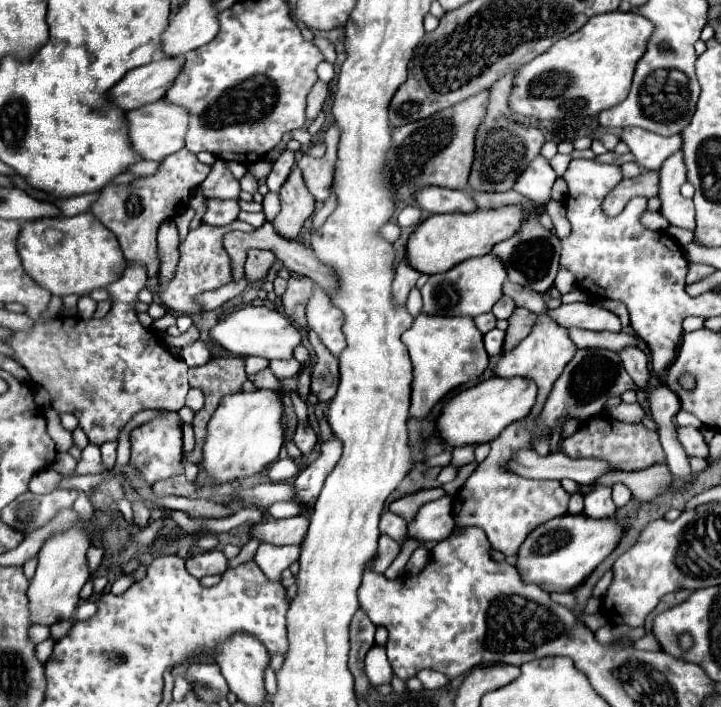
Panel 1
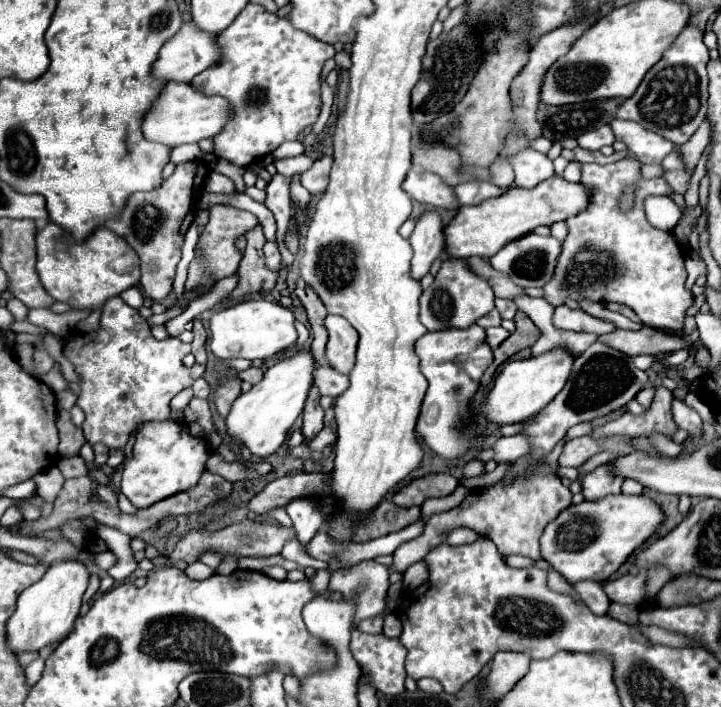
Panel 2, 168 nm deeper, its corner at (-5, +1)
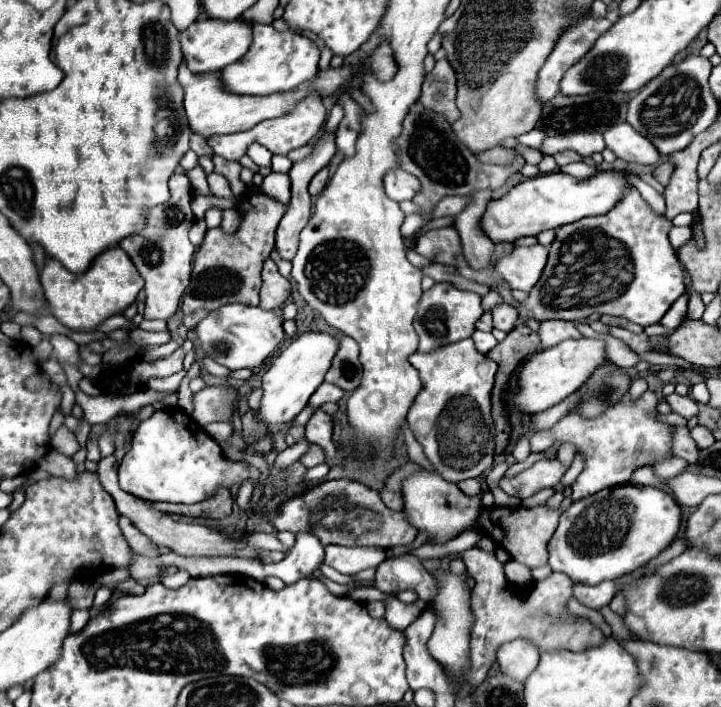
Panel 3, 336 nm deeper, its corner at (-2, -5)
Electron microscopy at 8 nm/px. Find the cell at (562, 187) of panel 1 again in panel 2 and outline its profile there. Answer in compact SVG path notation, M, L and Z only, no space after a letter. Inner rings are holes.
M571 161L565 168L562 177L569 182L579 182L581 177L580 165L577 161Z

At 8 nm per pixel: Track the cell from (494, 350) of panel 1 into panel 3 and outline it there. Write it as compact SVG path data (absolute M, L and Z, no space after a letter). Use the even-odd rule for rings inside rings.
M475 330L473 332L473 342L475 342L475 348L481 352L481 354L487 354L489 350L493 350L497 346L497 340L491 332L481 332L481 330Z

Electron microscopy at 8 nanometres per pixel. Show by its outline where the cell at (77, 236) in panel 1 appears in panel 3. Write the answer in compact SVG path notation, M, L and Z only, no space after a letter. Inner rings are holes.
M111 246L101 252L83 274L69 272L59 260L47 256L39 280L49 302L49 312L71 330L93 330L105 318L123 312L131 302L135 302L139 290L143 288L143 278L137 268L123 252L121 246Z

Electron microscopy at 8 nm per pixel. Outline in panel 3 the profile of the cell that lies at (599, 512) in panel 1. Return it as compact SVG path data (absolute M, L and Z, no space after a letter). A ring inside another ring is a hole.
M647 390L637 402L631 402L629 396L625 396L623 402L617 402L607 414L593 420L585 420L579 414L567 414L551 430L531 436L531 452L543 452L555 442L571 442L577 446L577 452L585 456L585 468L571 486L573 502L593 496L599 490L627 484L635 468L651 466L655 460L671 456L671 426L653 420L651 414L655 412L655 404L657 396Z

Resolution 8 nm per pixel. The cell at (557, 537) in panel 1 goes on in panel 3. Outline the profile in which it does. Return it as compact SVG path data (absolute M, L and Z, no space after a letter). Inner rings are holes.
M623 484L615 488L607 488L603 492L593 494L591 498L583 498L573 502L559 518L559 526L551 536L549 550L549 566L555 572L567 574L575 584L599 584L603 580L617 580L639 566L645 566L651 558L655 558L663 548L667 548L681 524L681 510L675 500L663 490L651 486L635 486Z

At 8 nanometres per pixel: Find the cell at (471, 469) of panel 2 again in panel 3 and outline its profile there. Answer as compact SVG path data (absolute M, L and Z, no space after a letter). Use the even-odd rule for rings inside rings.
M557 458L555 460L539 460L531 468L523 470L521 474L517 474L513 478L503 476L499 480L499 488L511 496L529 498L543 488L557 486L565 472L567 472L567 468Z

